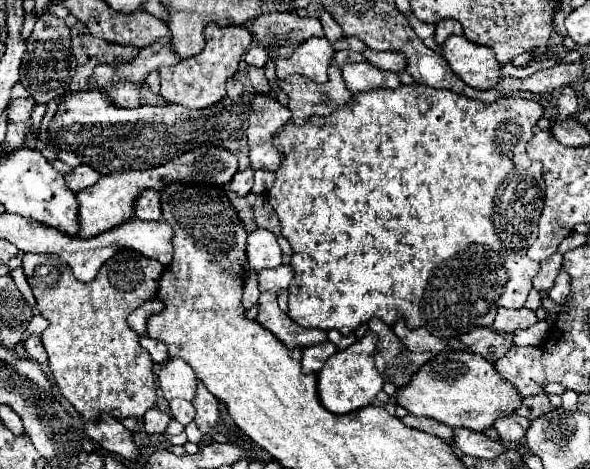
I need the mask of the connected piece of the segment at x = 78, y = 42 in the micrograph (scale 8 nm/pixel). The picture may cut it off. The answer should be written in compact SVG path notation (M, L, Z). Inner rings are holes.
M77 22L71 28L71 44L73 44L73 54L77 58L77 74L73 76L71 86L87 90L87 76L93 72L93 68L101 62L123 62L131 60L139 54L139 48L133 46L121 46L121 44L109 44L105 40L99 40L91 36L87 26L83 22Z

